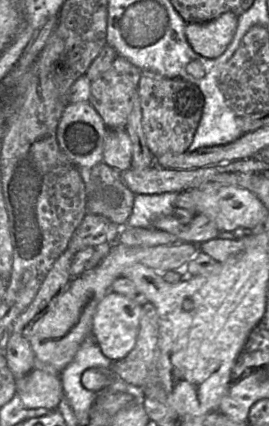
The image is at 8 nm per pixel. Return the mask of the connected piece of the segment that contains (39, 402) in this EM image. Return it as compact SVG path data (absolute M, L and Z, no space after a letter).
M33 369L16 381L16 395L28 408L56 409L65 397L59 375Z

